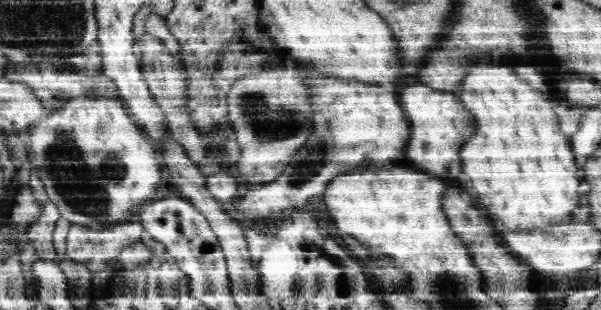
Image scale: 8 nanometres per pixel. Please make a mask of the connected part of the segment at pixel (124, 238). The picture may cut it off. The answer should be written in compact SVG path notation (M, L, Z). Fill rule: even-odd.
M130 221L120 225L118 229L110 229L110 233L94 233L80 225L69 229L65 253L78 261L88 261L96 271L102 261L120 253L122 247L140 243L144 235L142 221Z

